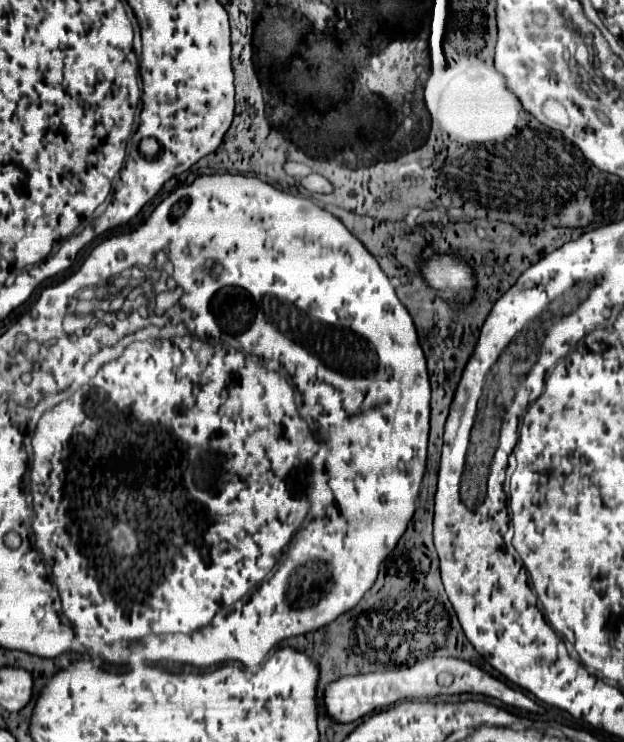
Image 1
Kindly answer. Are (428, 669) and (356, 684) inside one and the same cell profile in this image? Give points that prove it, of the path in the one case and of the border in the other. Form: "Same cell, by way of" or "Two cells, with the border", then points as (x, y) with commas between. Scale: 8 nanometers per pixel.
Same cell, by way of (392, 677)

